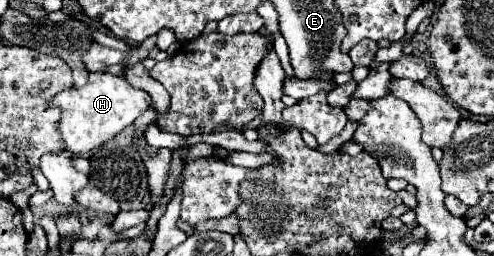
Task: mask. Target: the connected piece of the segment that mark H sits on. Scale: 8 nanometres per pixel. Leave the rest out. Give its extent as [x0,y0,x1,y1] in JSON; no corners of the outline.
[51,71,149,155]

